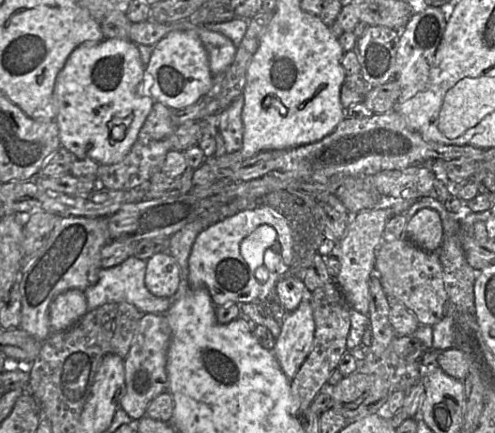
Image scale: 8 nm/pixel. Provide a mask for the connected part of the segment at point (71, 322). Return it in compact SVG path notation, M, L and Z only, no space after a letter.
M70 289L58 295L49 308L51 330L65 331L74 326L88 312L83 290Z

